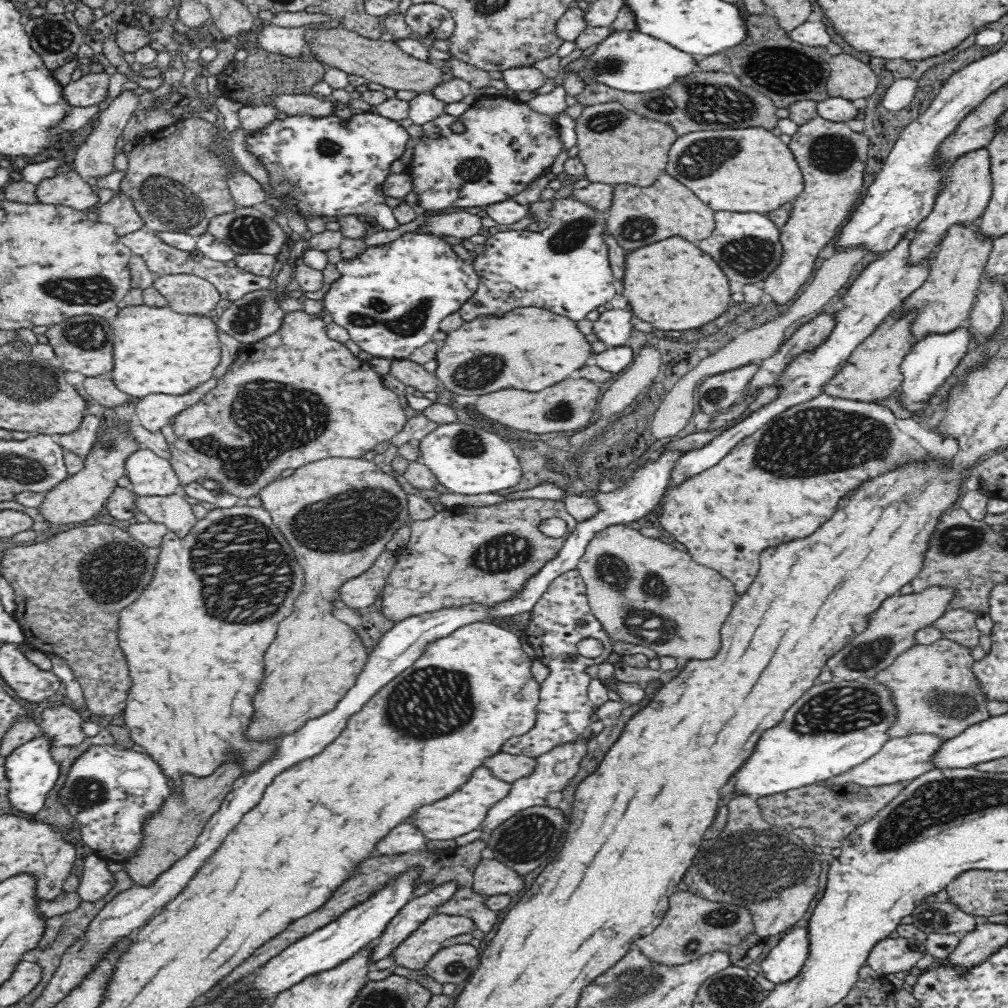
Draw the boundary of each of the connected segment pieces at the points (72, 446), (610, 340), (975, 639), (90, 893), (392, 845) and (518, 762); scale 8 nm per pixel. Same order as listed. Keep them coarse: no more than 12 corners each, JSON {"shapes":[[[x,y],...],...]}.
{"shapes":[[[88,415],[78,430],[57,435],[65,451],[85,457],[101,430],[101,419]],[[600,310],[593,322],[608,347],[629,344],[632,314]],[[946,611],[933,626],[944,638],[968,647],[980,643],[978,615]],[[94,852],[84,859],[76,893],[96,902],[114,886],[107,860]],[[404,822],[376,844],[372,856],[424,850],[426,838]],[[497,752],[483,766],[512,783],[537,766],[533,758]]]}

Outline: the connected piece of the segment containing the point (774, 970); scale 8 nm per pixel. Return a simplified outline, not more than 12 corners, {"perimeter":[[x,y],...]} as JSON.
{"perimeter":[[794,928],[761,962],[776,986],[794,980],[808,958],[806,928]]}

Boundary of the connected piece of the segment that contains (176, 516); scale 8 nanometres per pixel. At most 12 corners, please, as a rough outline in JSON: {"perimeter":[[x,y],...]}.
{"perimeter":[[181,492],[135,498],[136,509],[179,537],[197,522]]}

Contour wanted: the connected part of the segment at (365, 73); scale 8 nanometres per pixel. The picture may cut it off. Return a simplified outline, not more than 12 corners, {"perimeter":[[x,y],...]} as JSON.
{"perimeter":[[341,26],[307,34],[324,66],[432,94],[441,67]]}

